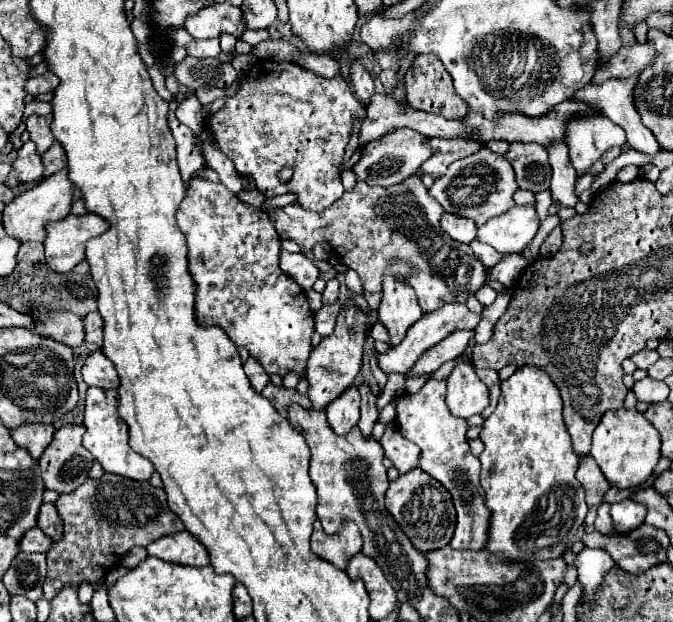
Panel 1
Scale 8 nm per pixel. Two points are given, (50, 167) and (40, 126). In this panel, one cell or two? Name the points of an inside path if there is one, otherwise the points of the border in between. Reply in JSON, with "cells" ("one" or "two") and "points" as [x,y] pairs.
{"cells":"two","points":[[41,155],[44,154],[44,152],[46,152],[46,150],[55,141]]}

